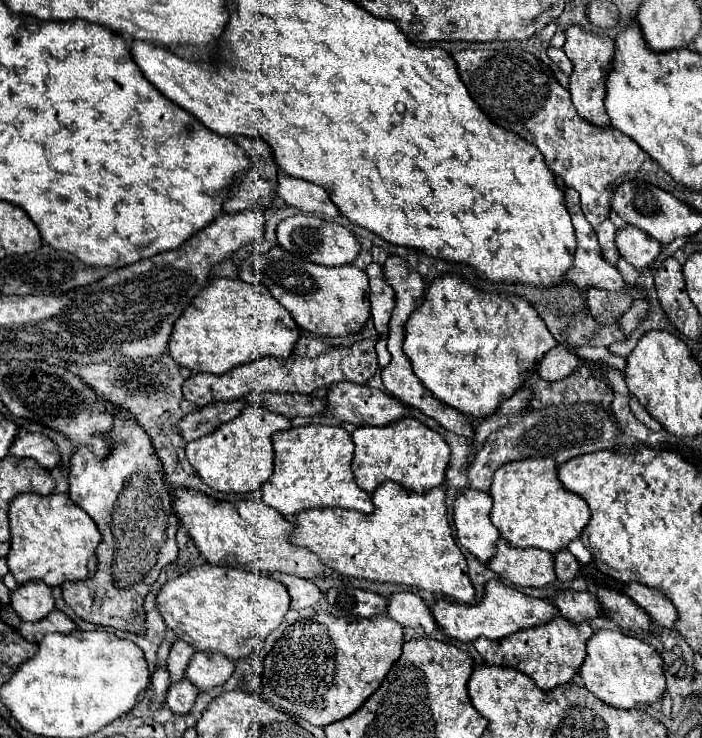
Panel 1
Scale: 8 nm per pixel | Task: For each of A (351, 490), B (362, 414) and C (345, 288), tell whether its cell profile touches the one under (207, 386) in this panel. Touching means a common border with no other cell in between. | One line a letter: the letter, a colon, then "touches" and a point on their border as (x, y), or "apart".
A: apart
B: touches (348, 381)
C: touches (313, 336)

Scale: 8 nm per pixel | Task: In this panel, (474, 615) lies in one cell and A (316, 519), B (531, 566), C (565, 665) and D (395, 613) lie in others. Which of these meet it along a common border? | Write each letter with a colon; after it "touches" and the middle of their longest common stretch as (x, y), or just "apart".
A: touches (457, 600)
B: touches (505, 581)
C: touches (515, 632)
D: touches (433, 615)

